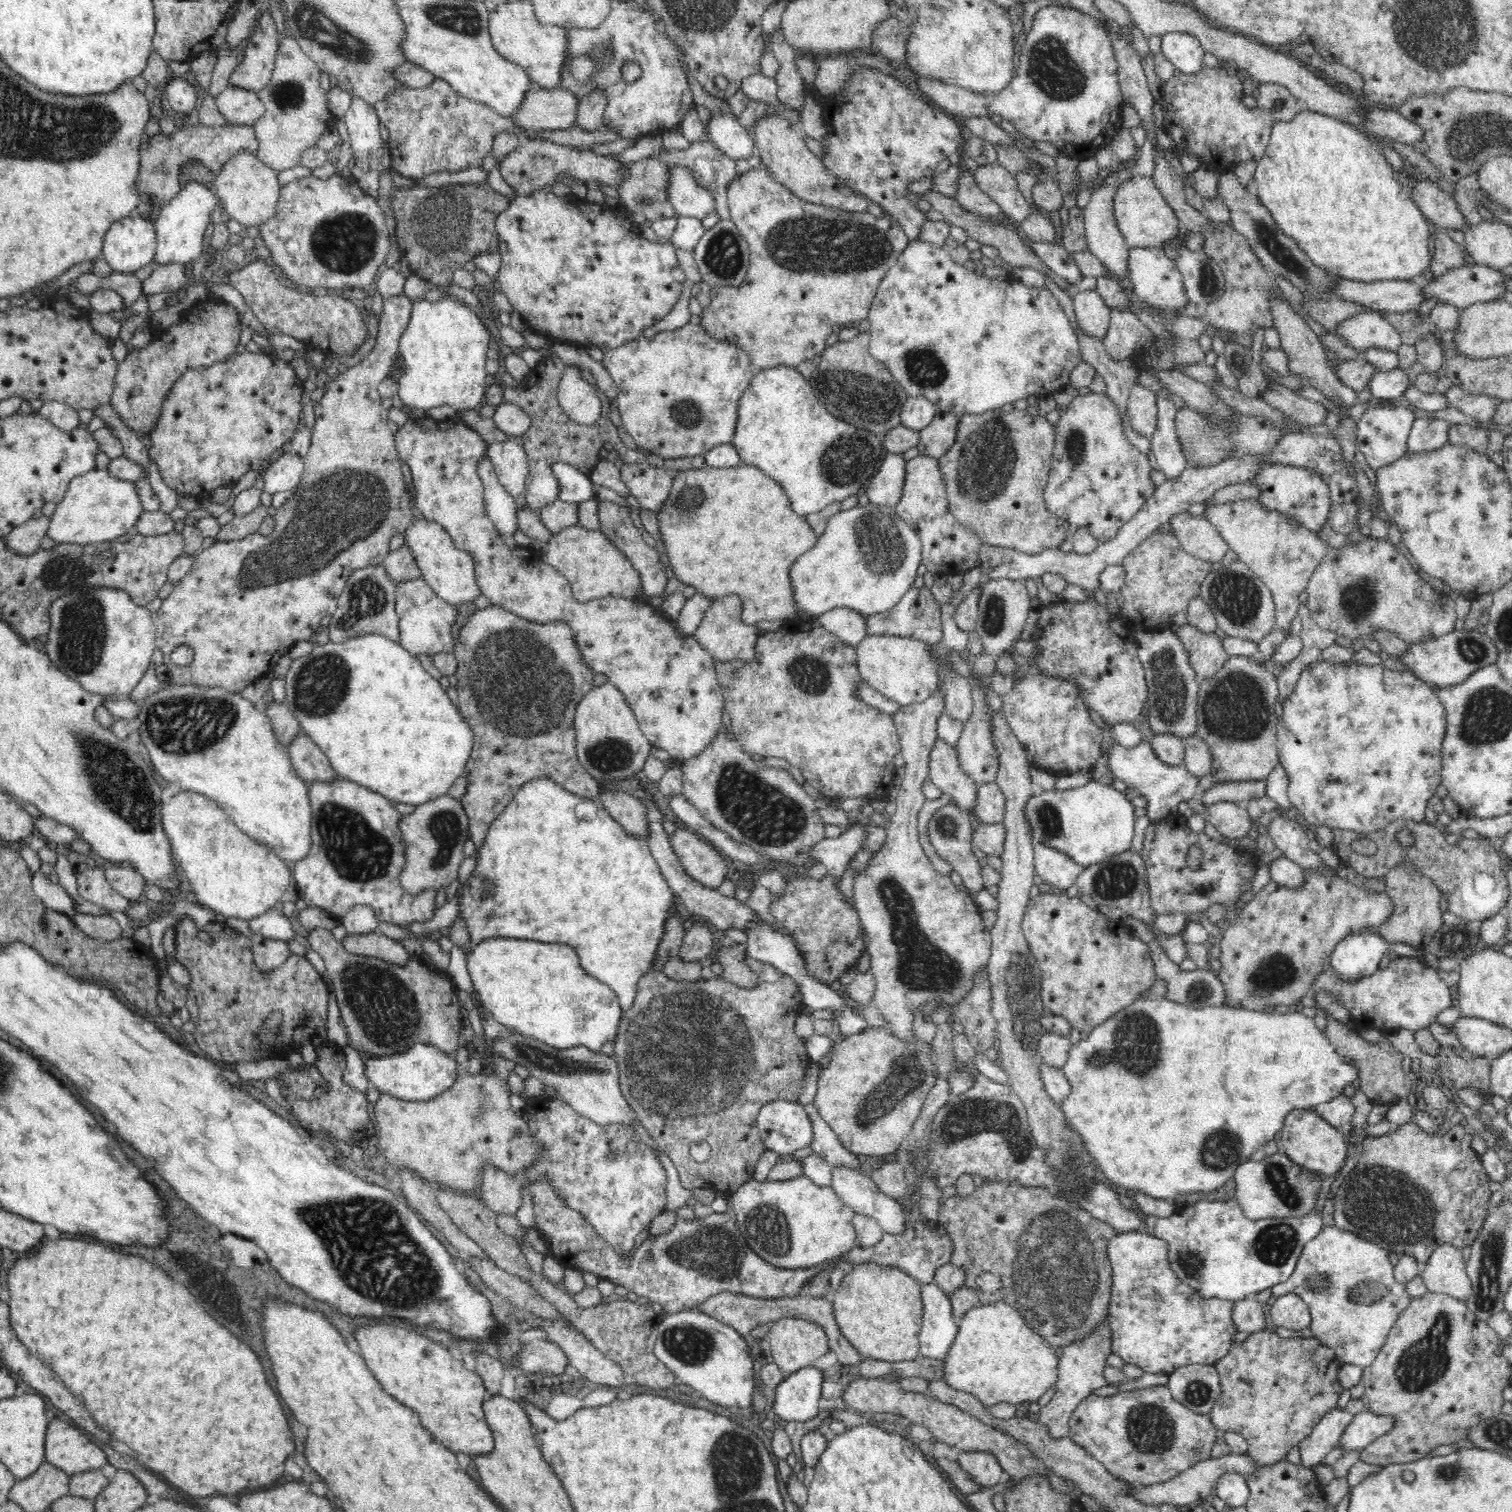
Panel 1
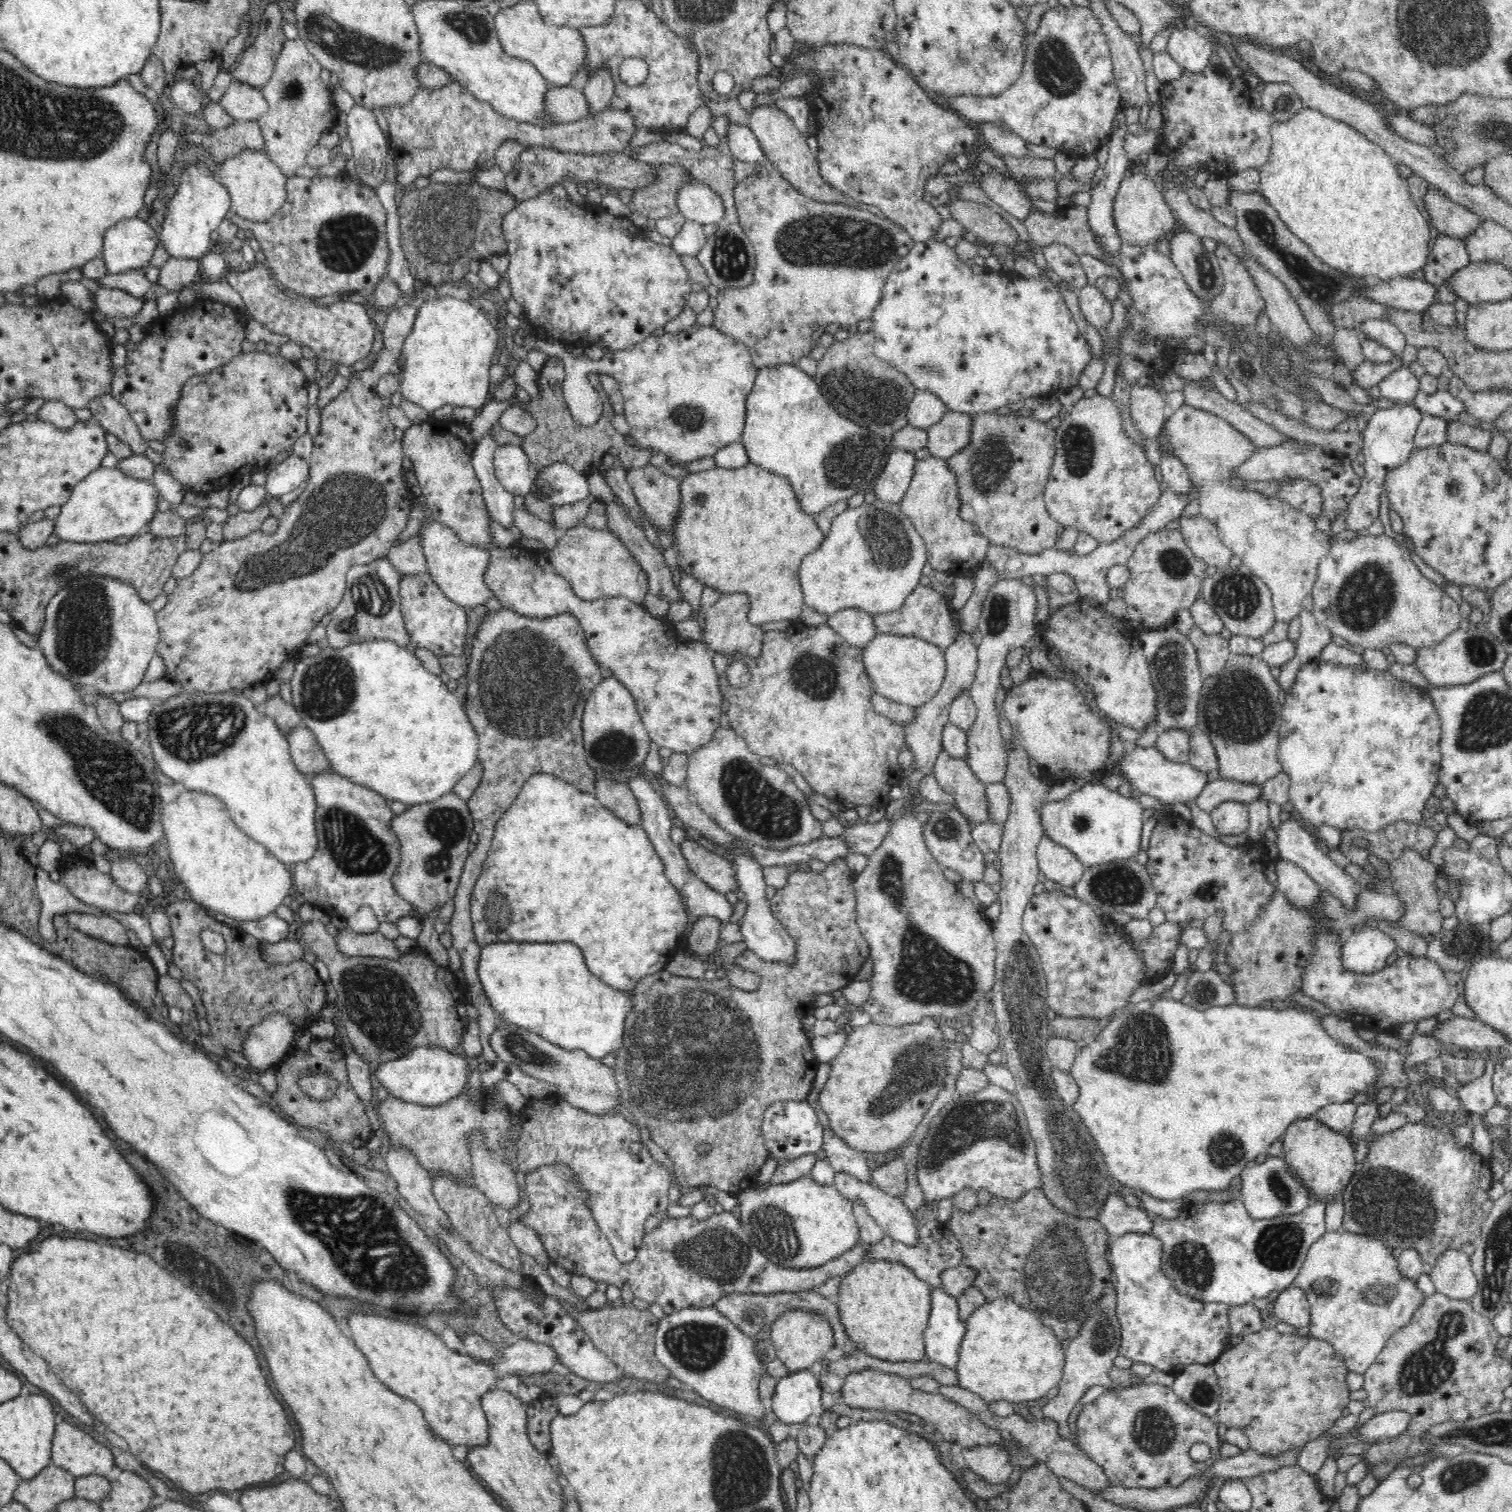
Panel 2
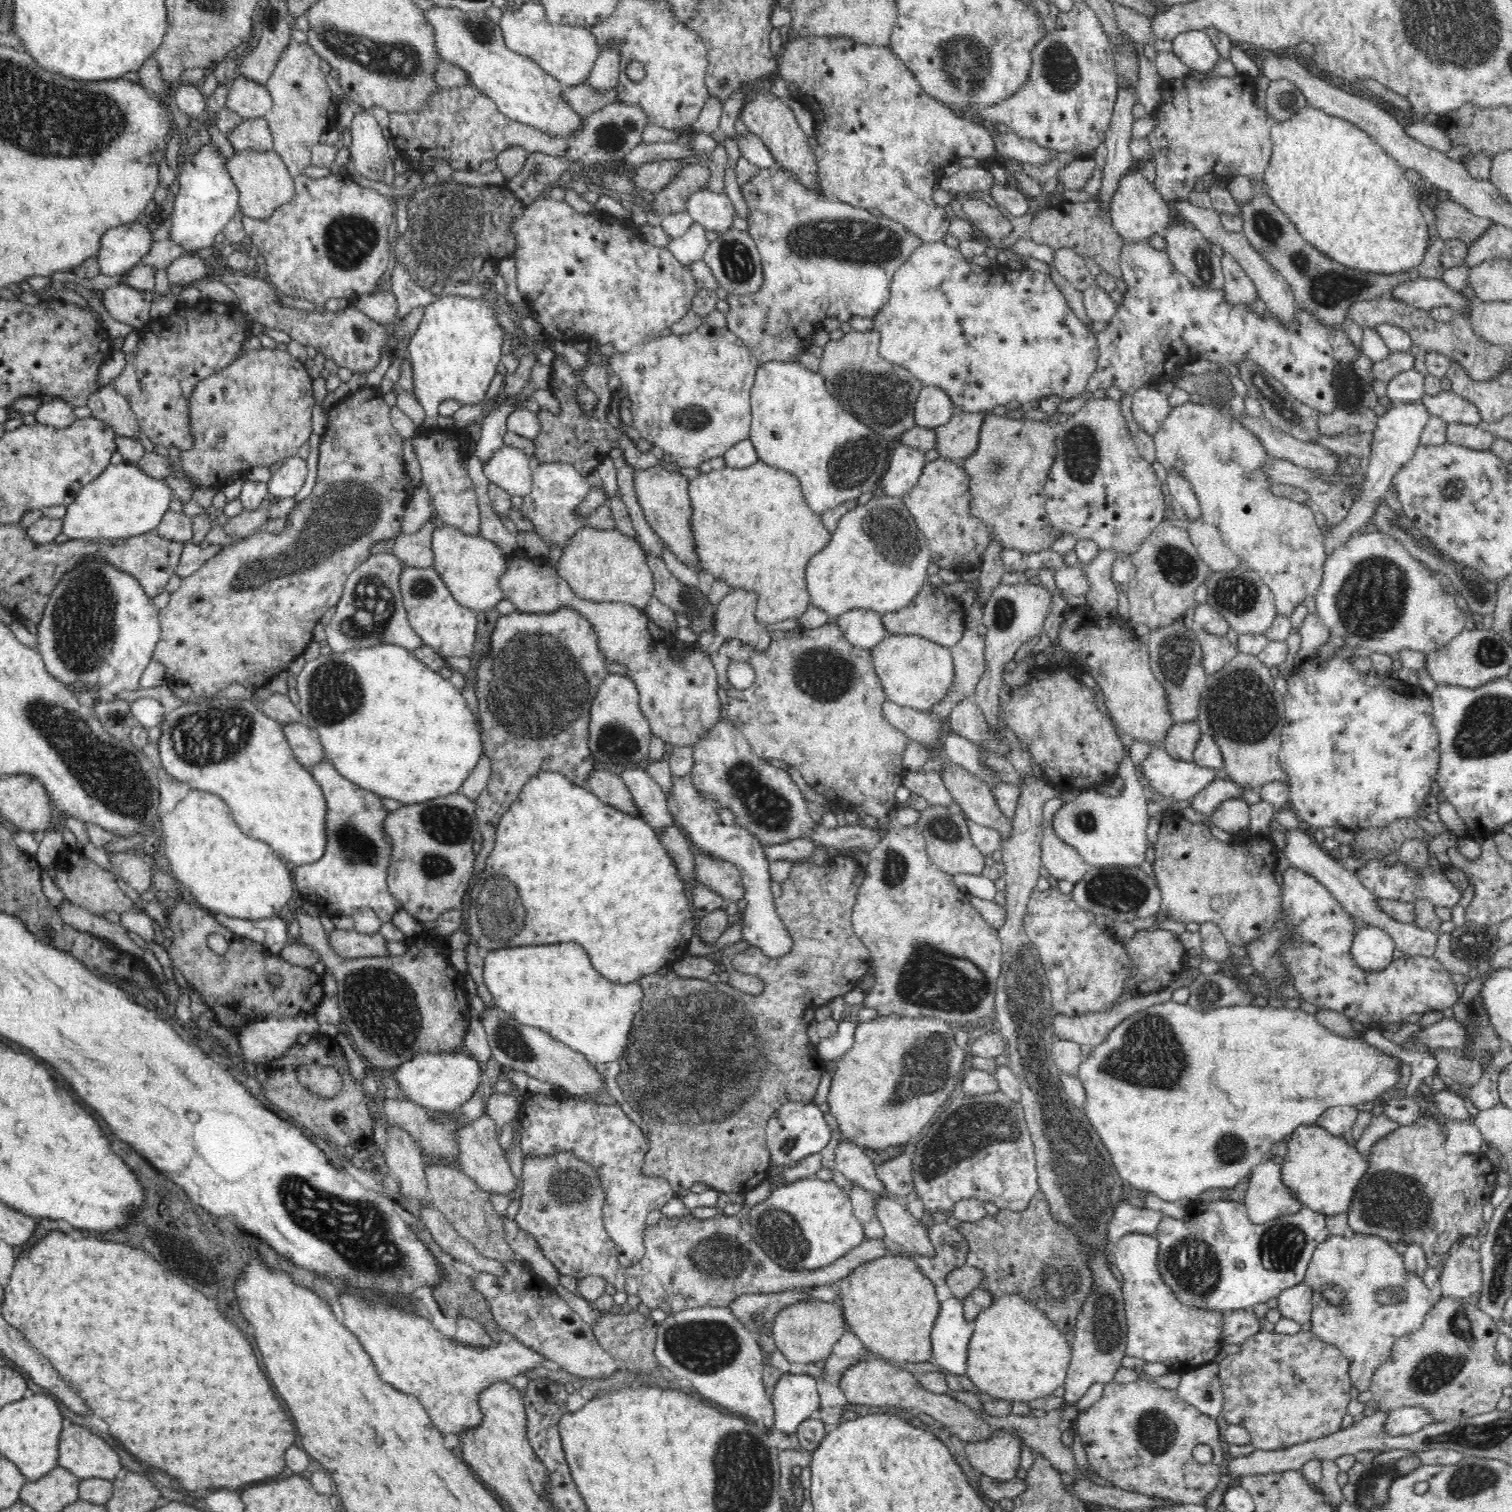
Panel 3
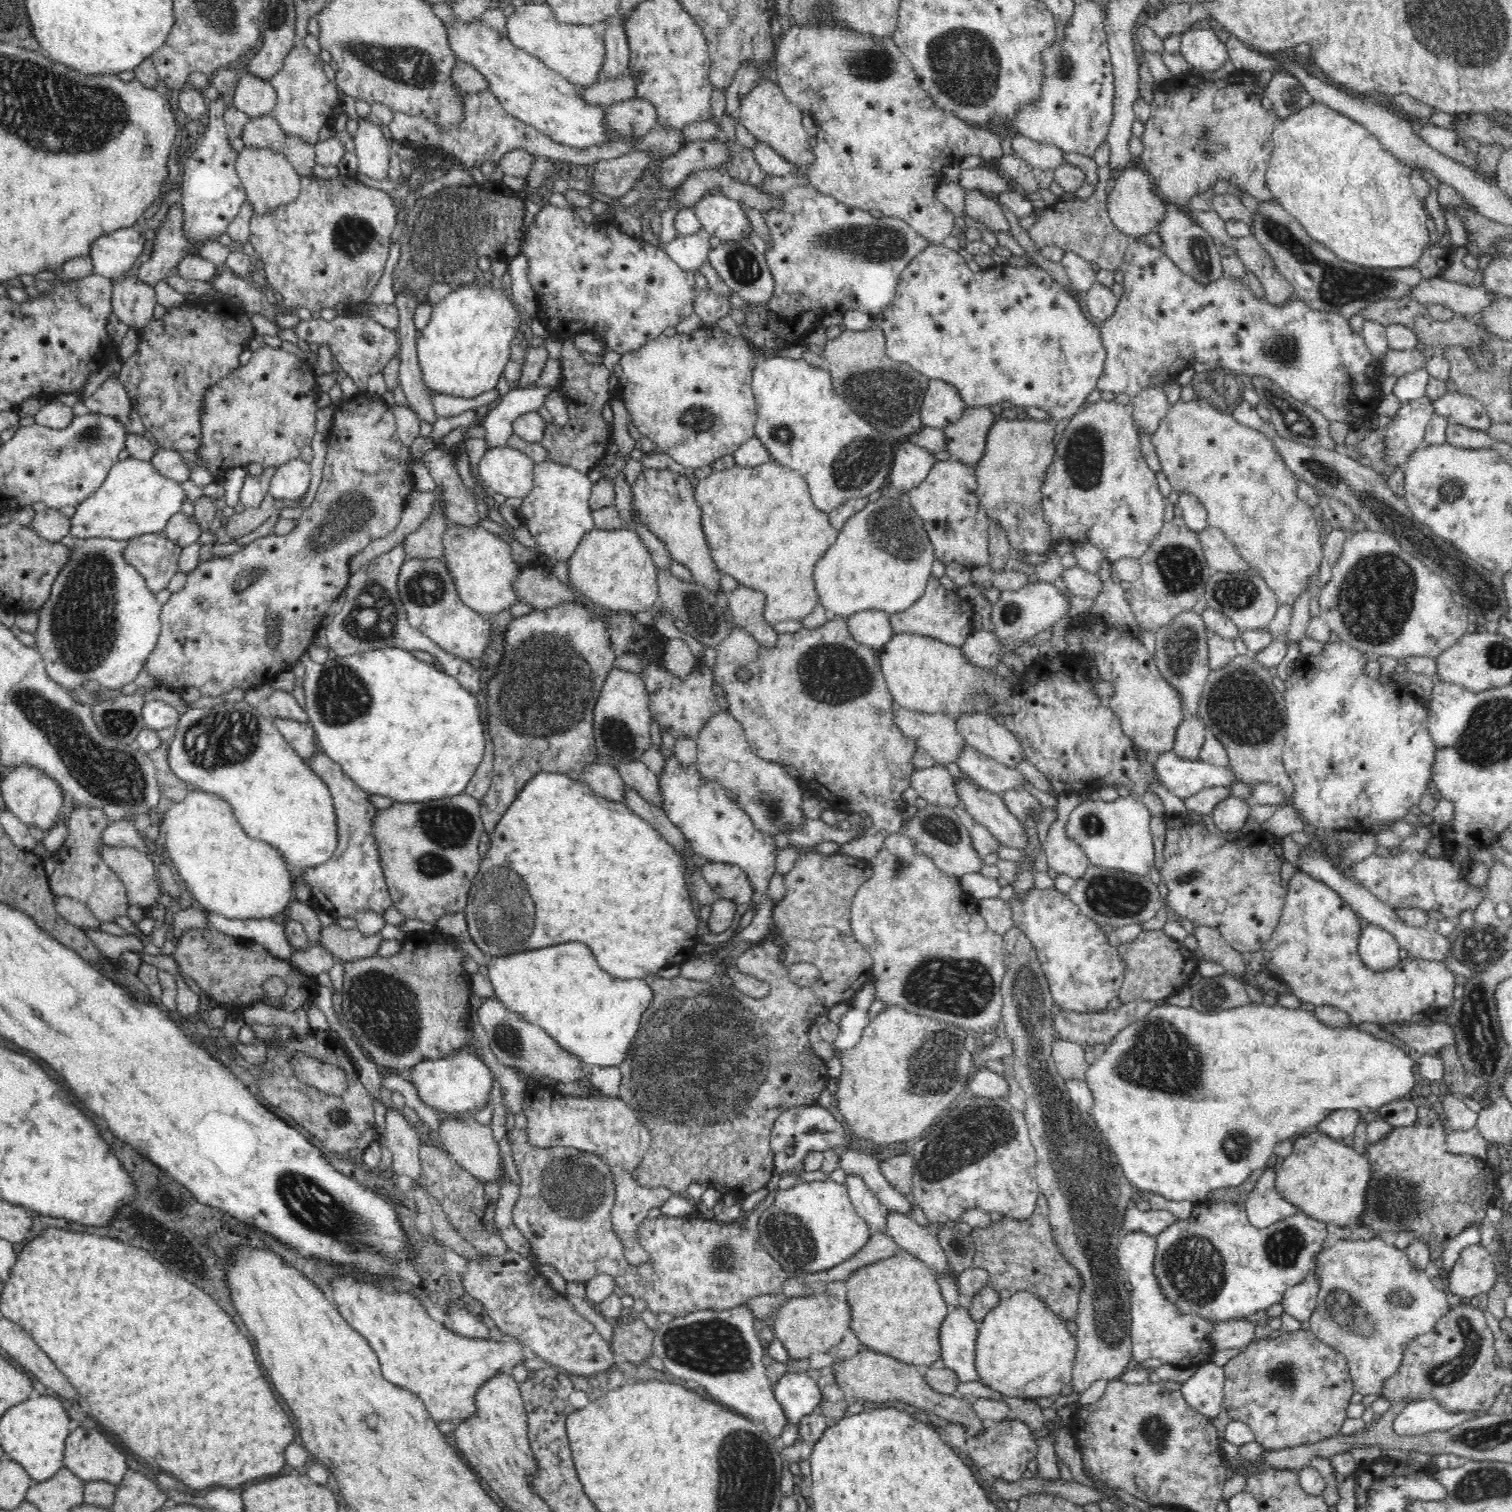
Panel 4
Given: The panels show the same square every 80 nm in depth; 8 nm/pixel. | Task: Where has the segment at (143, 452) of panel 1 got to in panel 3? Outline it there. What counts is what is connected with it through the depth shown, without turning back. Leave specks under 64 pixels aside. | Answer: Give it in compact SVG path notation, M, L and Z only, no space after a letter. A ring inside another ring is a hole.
M112 384L102 386L92 393L87 400L87 406L92 416L107 422L107 426L110 426L117 436L140 440L141 429L135 414L128 407L128 401L114 389Z

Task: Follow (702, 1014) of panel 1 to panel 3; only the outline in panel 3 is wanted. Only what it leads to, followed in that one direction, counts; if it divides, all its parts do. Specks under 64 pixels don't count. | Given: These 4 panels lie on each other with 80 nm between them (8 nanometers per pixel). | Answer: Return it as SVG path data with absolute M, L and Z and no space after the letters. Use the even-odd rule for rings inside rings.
M846 853L830 856L823 865L816 865L816 863L809 860L793 863L788 878L781 882L782 895L775 900L775 912L792 938L792 950L786 956L776 959L766 957L758 947L749 947L737 955L732 955L731 965L733 969L755 975L764 982L764 990L756 996L738 991L730 984L720 982L712 984L704 979L681 978L678 974L672 972L666 974L666 976L648 974L639 981L640 988L644 991L644 998L640 1002L640 1010L632 1018L632 1028L628 1038L628 1046L625 1050L626 1054L622 1054L617 1060L620 1065L620 1076L616 1076L618 1078L616 1083L622 1088L624 1098L632 1098L632 1100L628 1100L628 1104L634 1110L638 1110L638 1112L646 1110L646 1114L642 1116L642 1119L648 1126L649 1147L643 1160L642 1169L644 1173L648 1173L652 1177L667 1178L672 1190L681 1195L688 1191L692 1185L699 1182L720 1192L745 1194L748 1190L760 1186L767 1178L767 1172L771 1165L771 1155L765 1144L765 1128L772 1112L780 1108L782 1104L786 1104L786 1102L812 1103L816 1088L818 1088L820 1078L822 1078L822 1072L825 1071L825 1061L820 1058L816 1046L811 1045L811 1041L807 1036L807 1026L814 1019L814 1011L827 1005L836 996L843 996L846 992L860 986L861 978L871 966L870 953L862 941L856 937L852 927L852 912L856 904L857 890L860 890L860 884L864 880L864 876L864 868L859 865L856 859ZM624 1056L628 1056L630 1060L624 1060ZM656 1056L666 1056L666 1058L658 1058L658 1064L656 1064ZM718 1060L724 1062L724 1068L714 1068L714 1064ZM702 1072L704 1074L708 1072L708 1080L698 1080L698 1076L702 1078ZM674 1074L678 1074L678 1076L674 1076ZM664 1088L666 1088L666 1094L656 1094ZM644 1098L650 1098L650 1100L644 1100ZM678 1098L684 1098L684 1102L678 1100Z

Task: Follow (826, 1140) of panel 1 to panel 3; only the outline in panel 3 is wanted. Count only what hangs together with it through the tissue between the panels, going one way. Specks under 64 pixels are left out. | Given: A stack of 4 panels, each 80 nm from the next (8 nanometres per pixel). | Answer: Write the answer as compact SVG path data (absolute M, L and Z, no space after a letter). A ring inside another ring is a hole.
M841 1140L835 1148L835 1170L850 1182L860 1185L874 1195L890 1195L877 1176L876 1167L864 1153L862 1146L854 1145L848 1140Z

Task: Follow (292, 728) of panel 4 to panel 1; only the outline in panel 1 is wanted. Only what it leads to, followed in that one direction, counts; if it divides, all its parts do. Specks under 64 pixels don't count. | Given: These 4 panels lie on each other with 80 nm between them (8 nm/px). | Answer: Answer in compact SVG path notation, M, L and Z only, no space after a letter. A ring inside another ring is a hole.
M304 732L298 733L287 749L292 766L308 784L314 781L329 783L339 778L322 749Z

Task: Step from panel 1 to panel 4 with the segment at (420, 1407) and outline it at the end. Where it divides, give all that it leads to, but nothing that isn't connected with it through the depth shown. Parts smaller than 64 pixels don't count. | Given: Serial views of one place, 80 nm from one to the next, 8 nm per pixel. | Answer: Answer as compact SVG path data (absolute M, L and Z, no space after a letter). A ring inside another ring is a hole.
M344 1272L342 1276L336 1276L331 1280L330 1286L340 1314L378 1354L380 1364L382 1364L381 1375L384 1376L384 1379L422 1398L426 1410L438 1424L451 1421L458 1426L474 1418L476 1416L476 1394L480 1388L502 1372L511 1372L516 1364L523 1364L526 1359L522 1347L516 1341L515 1343L512 1341L499 1343L492 1339L468 1338L454 1333L426 1314L427 1311L420 1304L420 1300L416 1300L408 1292L400 1292L400 1290L390 1292L382 1288L380 1284L360 1284L360 1280L352 1276L352 1272Z

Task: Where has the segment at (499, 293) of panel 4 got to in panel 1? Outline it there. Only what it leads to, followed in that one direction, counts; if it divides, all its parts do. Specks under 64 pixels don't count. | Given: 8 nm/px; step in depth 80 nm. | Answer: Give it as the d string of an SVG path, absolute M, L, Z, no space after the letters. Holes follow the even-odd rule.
M446 295L433 302L425 297L414 300L408 326L404 328L398 342L398 353L404 358L404 374L398 379L400 400L410 408L422 408L425 411L437 406L450 406L455 411L479 408L489 385L485 367L491 339L482 320L462 300Z

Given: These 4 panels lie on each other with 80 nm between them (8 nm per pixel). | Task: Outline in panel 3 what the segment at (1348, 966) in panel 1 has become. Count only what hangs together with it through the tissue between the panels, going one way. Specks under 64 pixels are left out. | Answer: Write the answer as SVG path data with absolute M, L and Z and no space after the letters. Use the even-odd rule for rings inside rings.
M1360 925L1350 953L1359 968L1376 973L1394 962L1394 949L1394 940L1383 929Z

